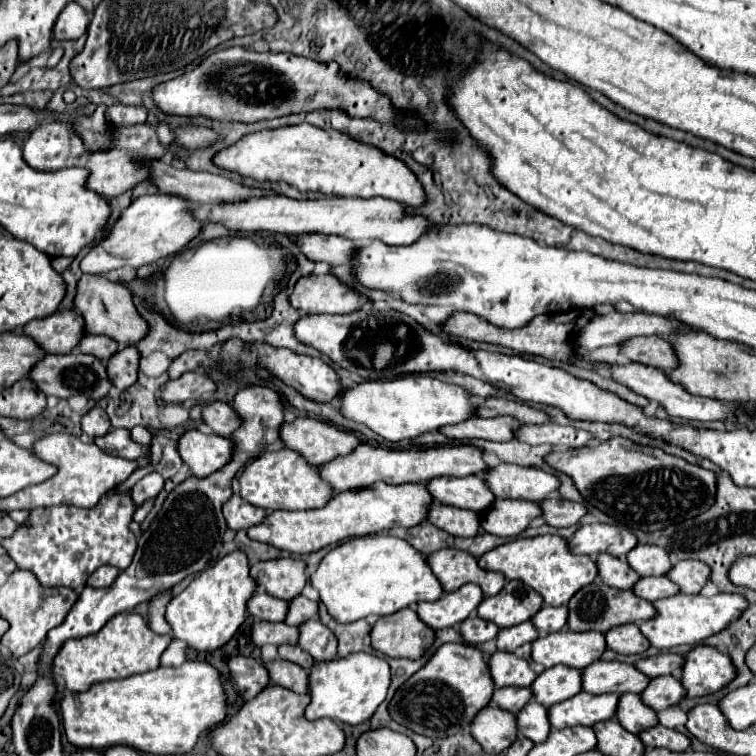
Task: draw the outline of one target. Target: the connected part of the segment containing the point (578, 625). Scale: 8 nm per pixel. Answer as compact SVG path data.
M595 581L583 589L577 591L577 595L571 599L569 607L569 621L567 627L571 631L599 631L599 633L607 633L613 627L619 625L627 625L627 623L641 623L641 621L649 621L657 615L655 607L637 597L633 591L623 591L623 589L615 589L609 587L601 581Z

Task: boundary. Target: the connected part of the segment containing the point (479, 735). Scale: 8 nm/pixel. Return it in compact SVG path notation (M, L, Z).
M487 705L471 723L471 735L487 753L501 753L517 739L517 715Z

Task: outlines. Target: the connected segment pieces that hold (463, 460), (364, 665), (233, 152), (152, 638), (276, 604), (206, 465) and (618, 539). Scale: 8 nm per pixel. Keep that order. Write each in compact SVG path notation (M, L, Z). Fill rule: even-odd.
M361 445L353 451L353 455L333 459L333 463L325 463L319 469L335 491L357 491L357 489L371 487L377 481L389 485L401 485L401 483L427 483L443 475L451 475L451 477L483 475L487 473L489 465L483 461L483 451L473 445L445 445L445 447L399 449L399 451Z
M355 653L345 659L319 663L317 669L309 675L309 693L311 703L307 707L307 719L335 719L349 725L361 725L369 721L377 707L385 701L391 685L391 669L389 663L371 653Z
M307 123L247 135L217 153L213 161L257 181L285 181L299 191L321 191L325 195L341 197L387 197L409 207L419 207L419 203L423 203L419 181L407 171L403 161L391 159L389 155L383 155L383 151L375 151L375 147L367 147L365 143L355 143L355 139L345 133L331 129L323 131Z
M119 613L113 617L99 633L83 639L67 641L53 661L55 675L67 681L67 689L73 693L83 693L95 683L125 679L135 673L153 671L159 667L163 651L171 643L171 635L157 635L149 629L147 621L137 613Z
M267 593L261 595L253 595L247 603L247 611L261 621L285 621L287 611L289 611L289 603L277 597L271 597Z
M187 431L179 439L179 455L191 467L195 477L209 477L223 469L233 457L233 441L221 435L205 435L201 431Z
M581 525L573 539L569 539L571 551L579 551L585 555L609 553L613 557L625 557L635 545L637 535L619 525Z

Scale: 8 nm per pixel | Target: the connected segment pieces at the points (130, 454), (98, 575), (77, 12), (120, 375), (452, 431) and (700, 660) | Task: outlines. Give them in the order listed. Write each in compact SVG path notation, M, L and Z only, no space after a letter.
M111 429L105 437L95 439L95 443L115 455L115 457L123 457L123 459L141 459L141 457L151 457L151 447L135 443L131 439L131 431L129 429Z
M103 565L103 567L99 567L91 577L89 577L89 581L87 581L87 585L89 587L107 587L107 585L111 585L115 579L117 579L117 575L119 575L119 569L117 567L113 567L113 565Z
M69 1L55 21L53 35L57 41L75 41L87 31L87 25L89 25L89 19L85 9L79 3Z
M125 347L123 351L117 351L115 357L107 361L107 373L111 375L111 381L117 389L125 391L137 381L139 357L141 355L137 347Z
M495 417L495 419L471 419L455 427L443 427L443 435L451 439L489 439L489 441L511 441L515 439L515 429L521 427L521 421L515 417Z
M697 645L687 655L681 683L687 689L689 697L699 697L717 693L719 689L727 687L735 677L735 665L729 655L709 645Z

